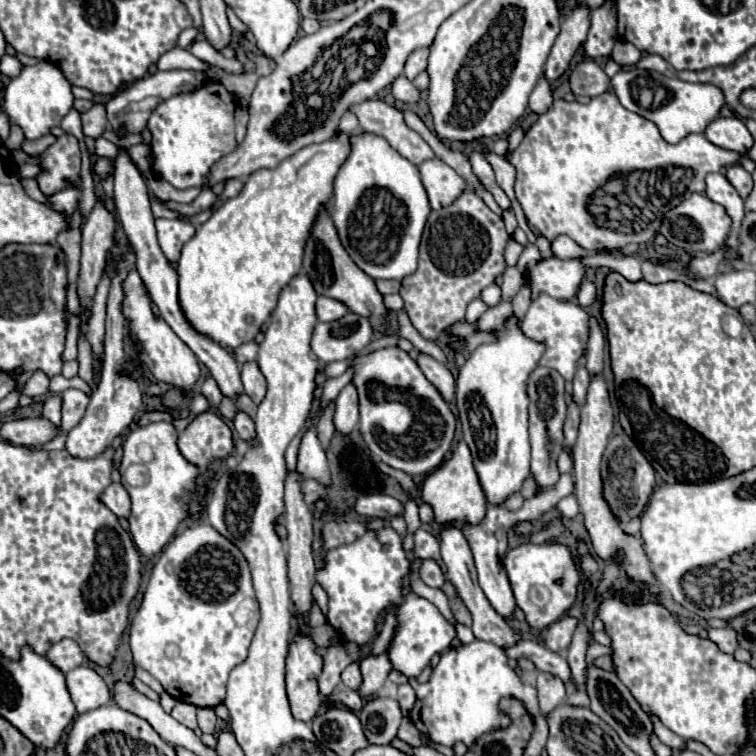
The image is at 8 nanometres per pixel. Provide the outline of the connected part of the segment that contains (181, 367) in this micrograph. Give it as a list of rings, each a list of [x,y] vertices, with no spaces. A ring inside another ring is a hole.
[[[135,269],[125,279],[123,287],[125,287],[123,313],[129,319],[129,333],[143,343],[141,359],[147,363],[149,371],[153,373],[153,377],[157,381],[171,383],[171,385],[179,387],[185,395],[193,397],[195,391],[197,391],[195,389],[197,381],[201,377],[201,369],[199,369],[199,361],[197,361],[195,353],[173,333],[173,329],[163,319],[155,319],[153,317],[151,305],[149,305],[149,295],[147,295],[147,291],[143,287],[143,281],[141,281],[141,277],[139,277],[139,273]]]

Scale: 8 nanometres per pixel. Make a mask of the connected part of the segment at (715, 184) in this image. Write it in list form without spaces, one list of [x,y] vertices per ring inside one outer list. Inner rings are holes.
[[[709,173],[707,175],[707,197],[719,205],[725,207],[727,215],[731,217],[733,221],[733,229],[730,230],[730,234],[725,241],[725,245],[735,251],[738,247],[738,235],[739,227],[741,227],[741,221],[745,217],[745,205],[743,205],[743,199],[739,197],[739,193],[735,191],[735,187],[727,181],[725,175],[721,173]]]

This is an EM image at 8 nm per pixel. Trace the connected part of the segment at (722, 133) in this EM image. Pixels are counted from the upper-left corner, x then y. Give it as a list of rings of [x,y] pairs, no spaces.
[[[719,117],[719,119],[715,119],[705,129],[705,137],[713,145],[729,149],[729,151],[735,151],[739,155],[745,155],[747,149],[751,149],[751,145],[755,143],[755,139],[751,137],[751,133],[745,127],[745,123],[741,119],[737,119],[737,117],[731,117],[731,119]]]

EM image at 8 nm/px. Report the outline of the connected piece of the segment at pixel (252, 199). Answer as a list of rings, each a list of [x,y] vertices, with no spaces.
[[[335,131],[333,137],[319,145],[307,145],[299,153],[281,161],[275,169],[259,169],[251,173],[241,193],[225,201],[209,221],[205,221],[195,237],[183,245],[177,263],[179,303],[189,323],[221,347],[239,347],[253,341],[261,325],[269,319],[277,305],[279,291],[301,271],[305,241],[311,235],[321,209],[331,203],[333,179],[351,153],[351,135]]]

